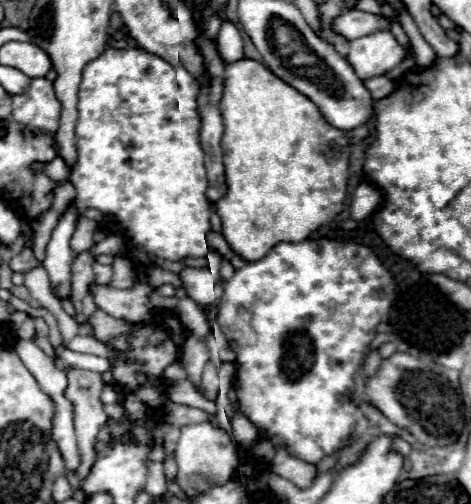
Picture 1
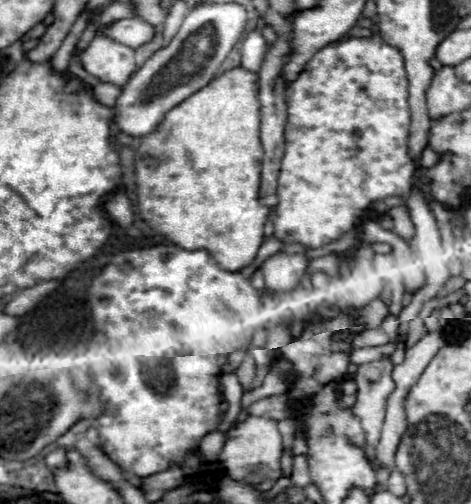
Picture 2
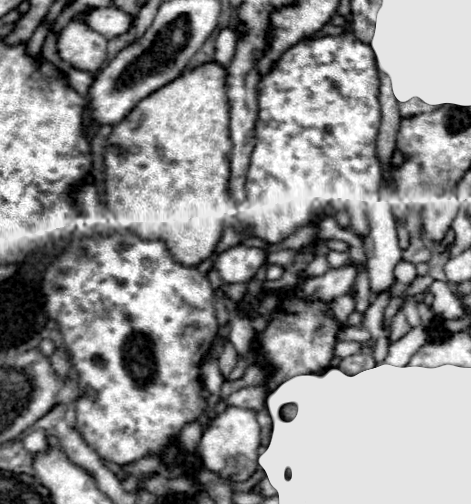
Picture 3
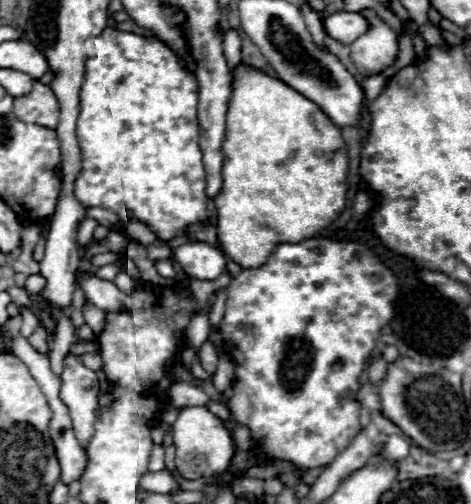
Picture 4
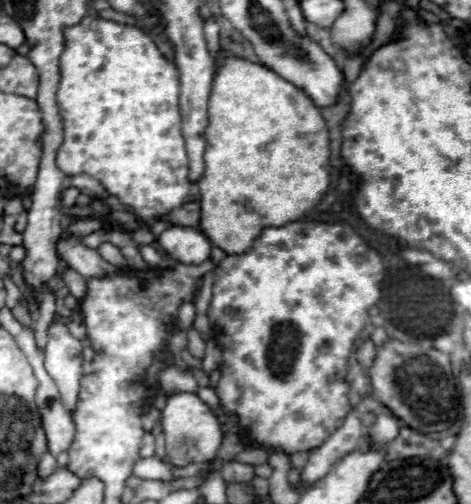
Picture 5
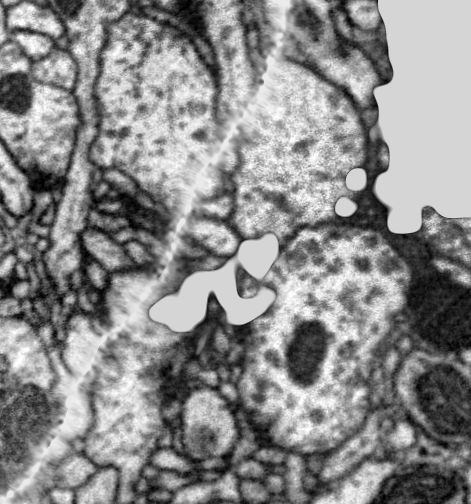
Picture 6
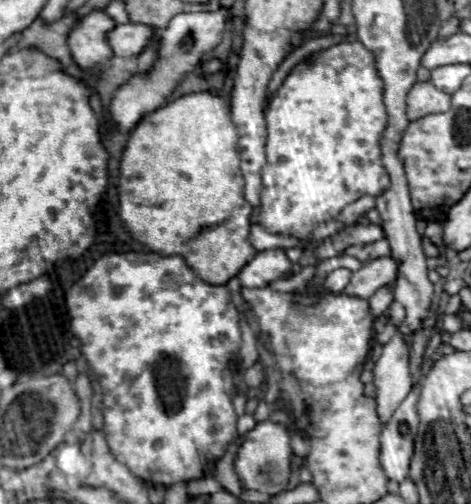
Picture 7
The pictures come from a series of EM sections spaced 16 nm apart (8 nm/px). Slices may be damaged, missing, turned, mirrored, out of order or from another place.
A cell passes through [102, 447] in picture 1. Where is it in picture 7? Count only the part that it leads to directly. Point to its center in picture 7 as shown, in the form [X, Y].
[391, 375]

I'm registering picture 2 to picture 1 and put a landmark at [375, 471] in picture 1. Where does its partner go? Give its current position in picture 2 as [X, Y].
[80, 483]

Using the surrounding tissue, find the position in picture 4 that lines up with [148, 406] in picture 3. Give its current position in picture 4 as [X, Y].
[286, 407]

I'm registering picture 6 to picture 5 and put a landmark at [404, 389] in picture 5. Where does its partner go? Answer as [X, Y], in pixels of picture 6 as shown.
[425, 397]

